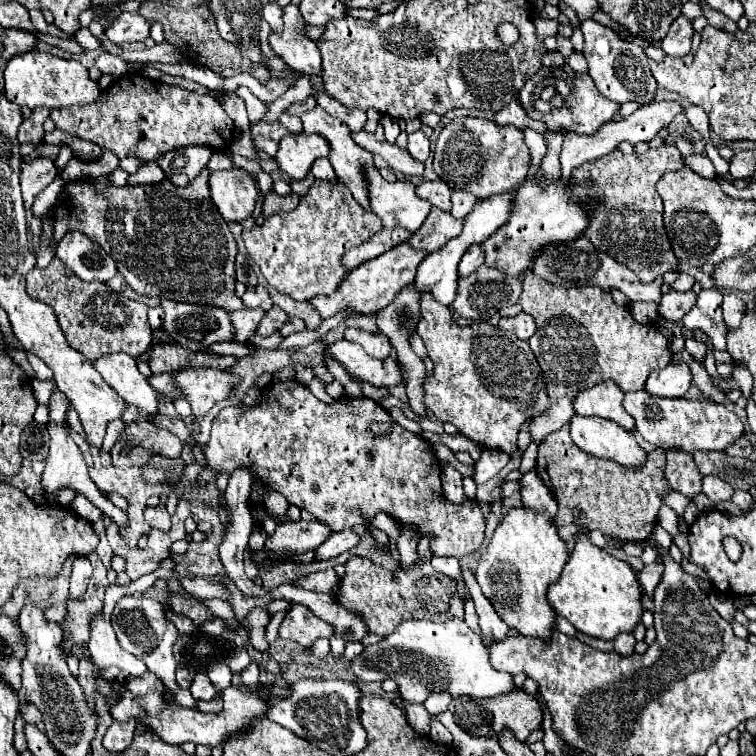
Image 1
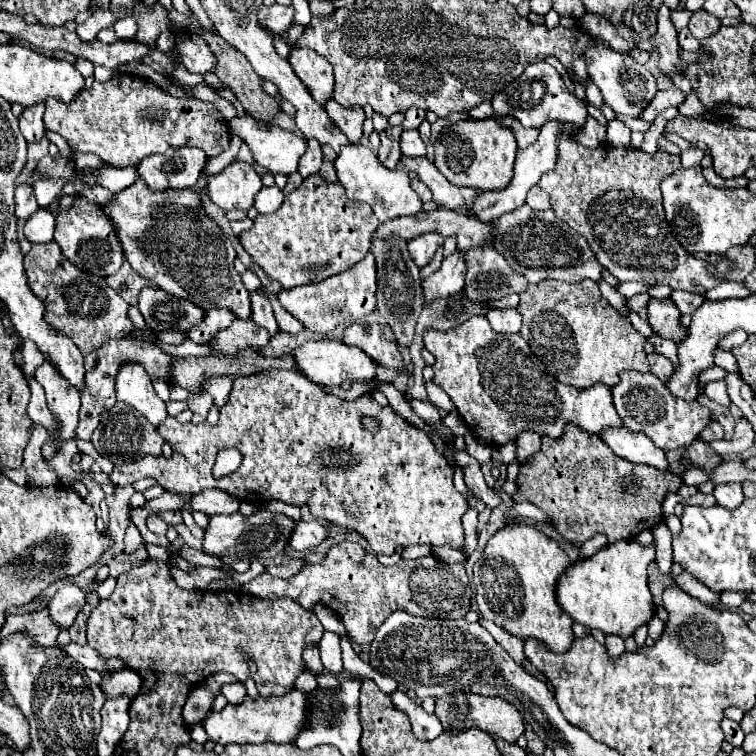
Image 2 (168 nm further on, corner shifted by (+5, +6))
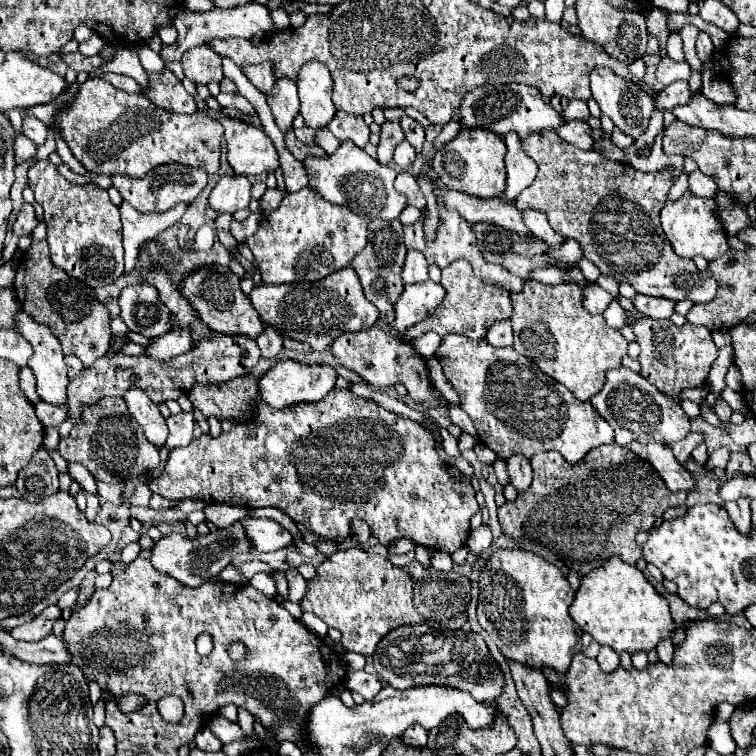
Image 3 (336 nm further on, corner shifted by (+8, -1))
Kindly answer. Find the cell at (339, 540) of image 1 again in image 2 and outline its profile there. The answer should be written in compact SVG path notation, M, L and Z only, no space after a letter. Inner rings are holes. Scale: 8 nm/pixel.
M298 521L298 525L292 529L292 535L288 539L288 547L296 551L308 551L310 547L316 547L328 537L328 529L322 527L318 521Z

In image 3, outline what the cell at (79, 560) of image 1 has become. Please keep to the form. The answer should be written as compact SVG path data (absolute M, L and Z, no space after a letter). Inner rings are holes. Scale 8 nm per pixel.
M57 604L47 606L39 616L35 616L33 620L29 620L23 626L13 628L13 638L17 640L25 640L25 642L37 642L43 640L45 636L49 636L53 632L53 624L61 618L63 610Z

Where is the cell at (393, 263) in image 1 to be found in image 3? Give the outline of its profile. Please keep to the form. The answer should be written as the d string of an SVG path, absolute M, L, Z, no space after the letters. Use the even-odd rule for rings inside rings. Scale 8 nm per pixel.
M351 266L327 276L325 280L309 282L305 286L261 284L249 294L249 300L265 324L279 332L287 332L295 340L307 342L313 350L319 352L325 350L339 334L367 330L379 318L377 308L365 300L359 276L355 276L355 268Z

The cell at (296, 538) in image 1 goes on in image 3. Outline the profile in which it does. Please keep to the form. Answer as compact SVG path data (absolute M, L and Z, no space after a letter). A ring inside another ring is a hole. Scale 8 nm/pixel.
M235 522L235 524L231 524L231 528L221 528L217 532L205 534L205 536L197 534L195 538L187 538L181 534L163 536L153 548L151 562L153 562L155 570L165 572L165 574L173 576L175 580L183 582L185 586L195 588L195 586L201 586L207 578L219 576L221 570L225 566L229 566L237 554L249 554L251 550L253 550L251 540L247 540L247 534L243 532L243 524Z

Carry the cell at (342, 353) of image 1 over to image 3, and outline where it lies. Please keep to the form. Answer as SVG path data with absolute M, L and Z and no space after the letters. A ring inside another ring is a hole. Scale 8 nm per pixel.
M279 360L273 368L259 380L261 398L273 408L285 408L297 402L319 402L335 388L337 370L327 364L301 364L297 360Z

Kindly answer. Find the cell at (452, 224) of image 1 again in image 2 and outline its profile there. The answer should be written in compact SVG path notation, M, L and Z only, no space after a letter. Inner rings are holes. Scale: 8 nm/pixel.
M426 233L426 235L422 235L422 237L416 237L416 239L410 239L410 241L408 241L410 255L412 255L412 259L414 259L414 263L416 263L418 269L426 267L426 265L432 261L434 251L438 249L438 245L440 245L442 241L444 241L444 239L438 237L438 235L434 235L434 233Z

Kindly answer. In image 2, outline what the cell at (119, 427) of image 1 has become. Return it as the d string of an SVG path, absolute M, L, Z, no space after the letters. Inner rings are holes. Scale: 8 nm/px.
M124 365L116 377L116 397L138 409L156 427L168 417L164 401L156 395L142 365Z

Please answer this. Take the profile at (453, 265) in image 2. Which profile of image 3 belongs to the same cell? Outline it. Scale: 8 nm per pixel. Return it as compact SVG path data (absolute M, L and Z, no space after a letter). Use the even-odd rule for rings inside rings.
M427 280L421 284L405 286L403 294L395 304L395 330L405 342L411 342L407 328L425 320L443 302L443 286L439 282Z

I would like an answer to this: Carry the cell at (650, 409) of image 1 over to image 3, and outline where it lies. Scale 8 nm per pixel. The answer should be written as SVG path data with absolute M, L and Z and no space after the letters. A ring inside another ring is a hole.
M623 366L607 372L607 382L603 390L591 398L591 404L595 406L599 416L603 416L611 424L611 428L615 430L615 442L621 446L627 446L633 440L643 444L673 444L683 440L691 428L691 420L685 416L677 400L659 392L641 374L635 374Z

